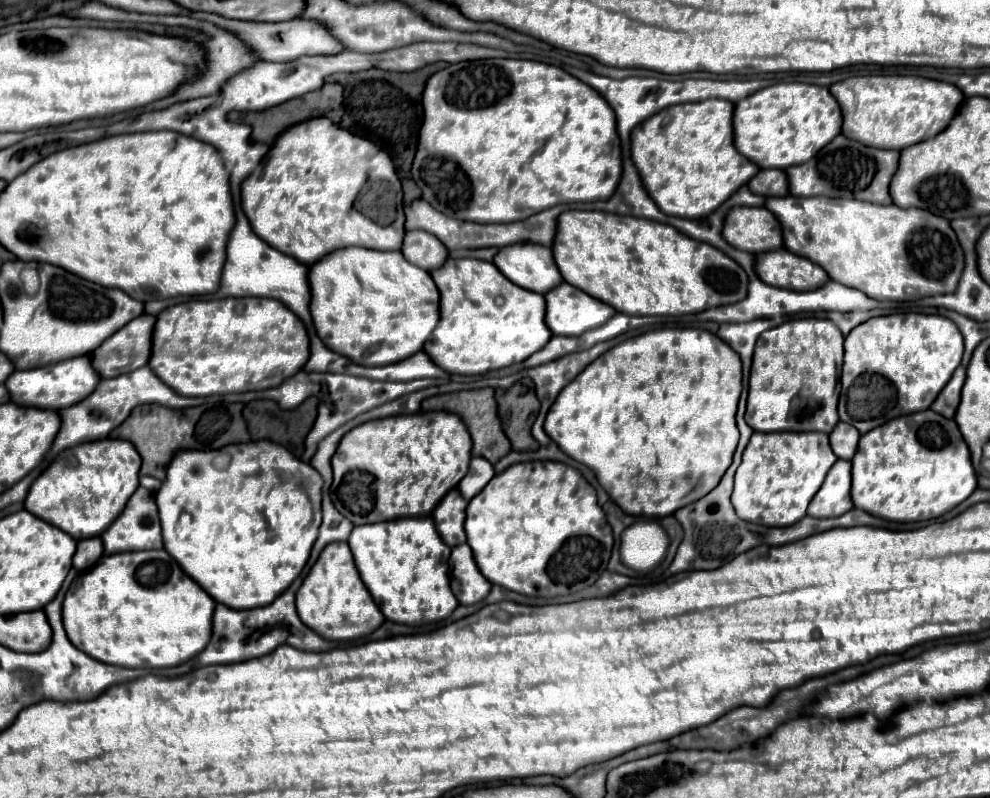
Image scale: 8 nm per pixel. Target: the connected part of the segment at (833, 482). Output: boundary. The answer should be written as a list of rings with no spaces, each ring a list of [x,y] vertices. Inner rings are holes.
[[[838,459],[808,507],[812,517],[840,517],[854,507],[850,497],[850,461]]]

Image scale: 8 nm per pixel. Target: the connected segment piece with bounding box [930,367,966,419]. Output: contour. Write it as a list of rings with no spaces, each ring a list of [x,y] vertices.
[[[958,367],[952,375],[952,379],[948,381],[948,385],[940,391],[940,395],[936,397],[936,401],[932,403],[932,411],[936,411],[938,415],[944,415],[948,419],[954,417],[956,409],[958,409],[958,403],[960,403],[960,391],[962,391],[962,385],[964,385],[964,379],[966,379],[966,369],[964,367]]]

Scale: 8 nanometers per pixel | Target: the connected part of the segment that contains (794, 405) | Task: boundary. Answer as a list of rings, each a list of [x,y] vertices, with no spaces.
[[[792,319],[764,331],[756,343],[746,423],[754,431],[822,431],[830,433],[838,419],[838,375],[844,335],[830,319]]]

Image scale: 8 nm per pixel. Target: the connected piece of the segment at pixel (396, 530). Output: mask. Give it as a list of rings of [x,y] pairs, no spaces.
[[[432,517],[392,519],[392,521],[372,523],[372,525],[360,525],[352,529],[352,535],[348,537],[348,545],[352,547],[355,565],[360,571],[360,577],[364,579],[364,585],[368,587],[370,595],[376,599],[380,611],[384,611],[386,619],[394,623],[406,623],[406,625],[434,623],[434,621],[448,619],[452,611],[458,607],[448,577],[450,547],[440,539]]]

